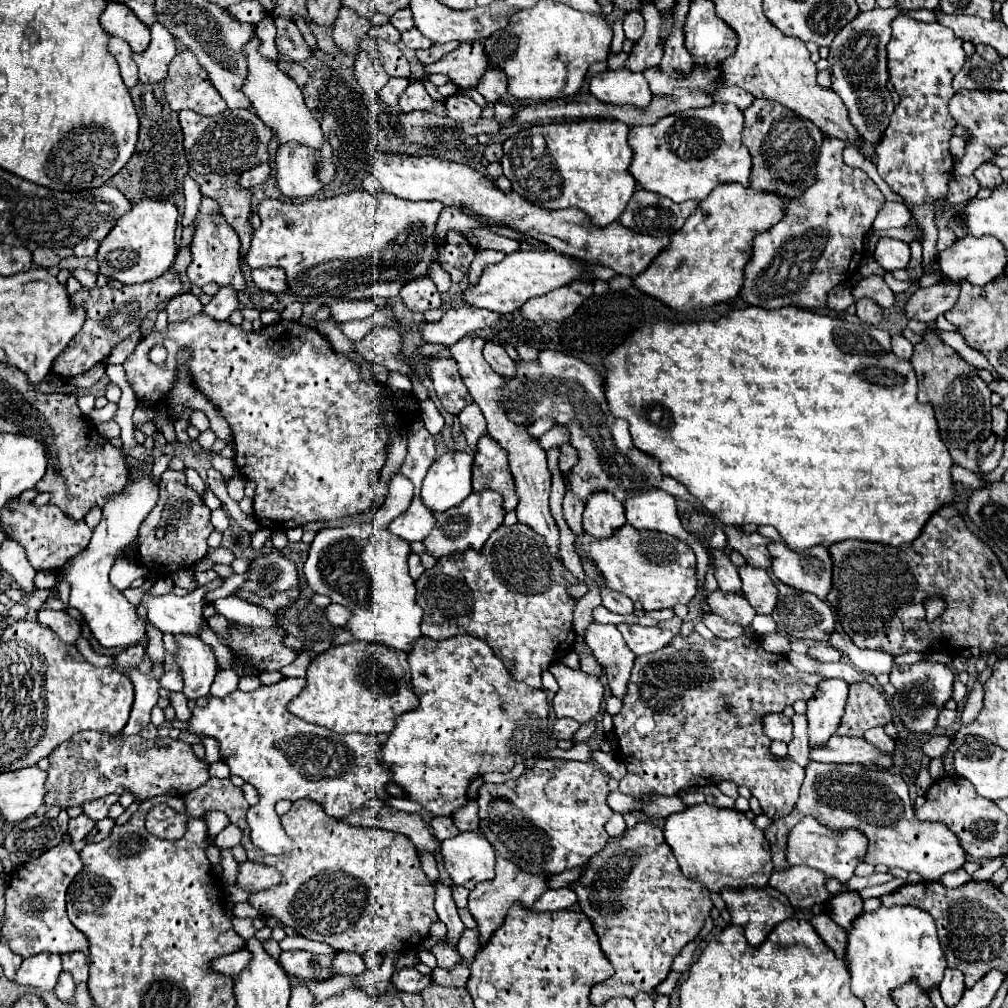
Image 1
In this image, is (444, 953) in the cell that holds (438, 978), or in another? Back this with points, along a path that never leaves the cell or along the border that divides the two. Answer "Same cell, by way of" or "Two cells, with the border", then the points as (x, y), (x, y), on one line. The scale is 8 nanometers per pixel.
Two cells, with the border (437, 967), (446, 968), (447, 970), (450, 970), (451, 968), (453, 968), (455, 964), (457, 964), (457, 962), (461, 962), (462, 959)

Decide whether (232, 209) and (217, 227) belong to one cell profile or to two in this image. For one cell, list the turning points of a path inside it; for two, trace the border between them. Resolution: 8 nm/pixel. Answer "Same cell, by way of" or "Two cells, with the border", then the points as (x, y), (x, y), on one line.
Two cells, with the border (204, 197), (212, 198), (218, 202), (225, 220), (239, 235), (241, 243), (240, 257), (242, 259)

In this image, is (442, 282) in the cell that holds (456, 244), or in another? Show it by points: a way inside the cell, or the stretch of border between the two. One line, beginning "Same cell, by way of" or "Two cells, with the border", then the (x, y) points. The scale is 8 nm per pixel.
Two cells, with the border (435, 256), (438, 260), (438, 263), (442, 266), (442, 269), (446, 270), (449, 273), (452, 282)

